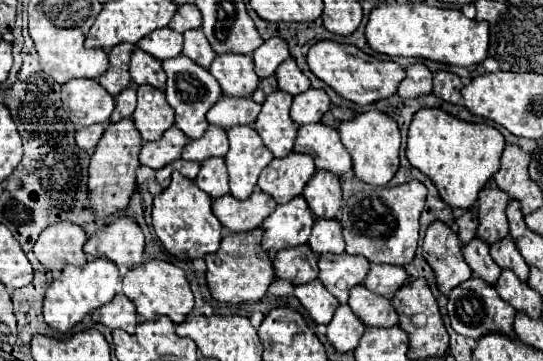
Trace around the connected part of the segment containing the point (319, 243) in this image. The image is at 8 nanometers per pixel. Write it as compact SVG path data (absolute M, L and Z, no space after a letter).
M315 220L309 248L321 256L321 254L343 254L343 230L339 228L339 220Z

